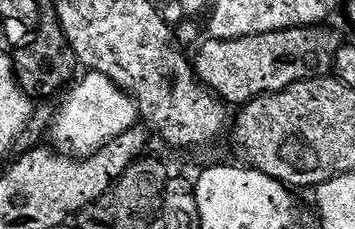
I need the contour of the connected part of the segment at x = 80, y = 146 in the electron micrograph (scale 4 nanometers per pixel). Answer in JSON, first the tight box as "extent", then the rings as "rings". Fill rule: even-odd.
{"extent":[50,71,124,157],"rings":[[[96,71],[84,76],[83,80],[80,78],[70,88],[71,96],[64,101],[63,108],[56,113],[55,124],[51,127],[52,141],[50,142],[54,150],[70,153],[75,157],[86,157],[97,153],[109,141],[113,141],[113,137],[121,137],[124,130],[120,124],[118,125],[119,110],[123,107],[122,101],[119,100],[121,92],[118,85]]]}

